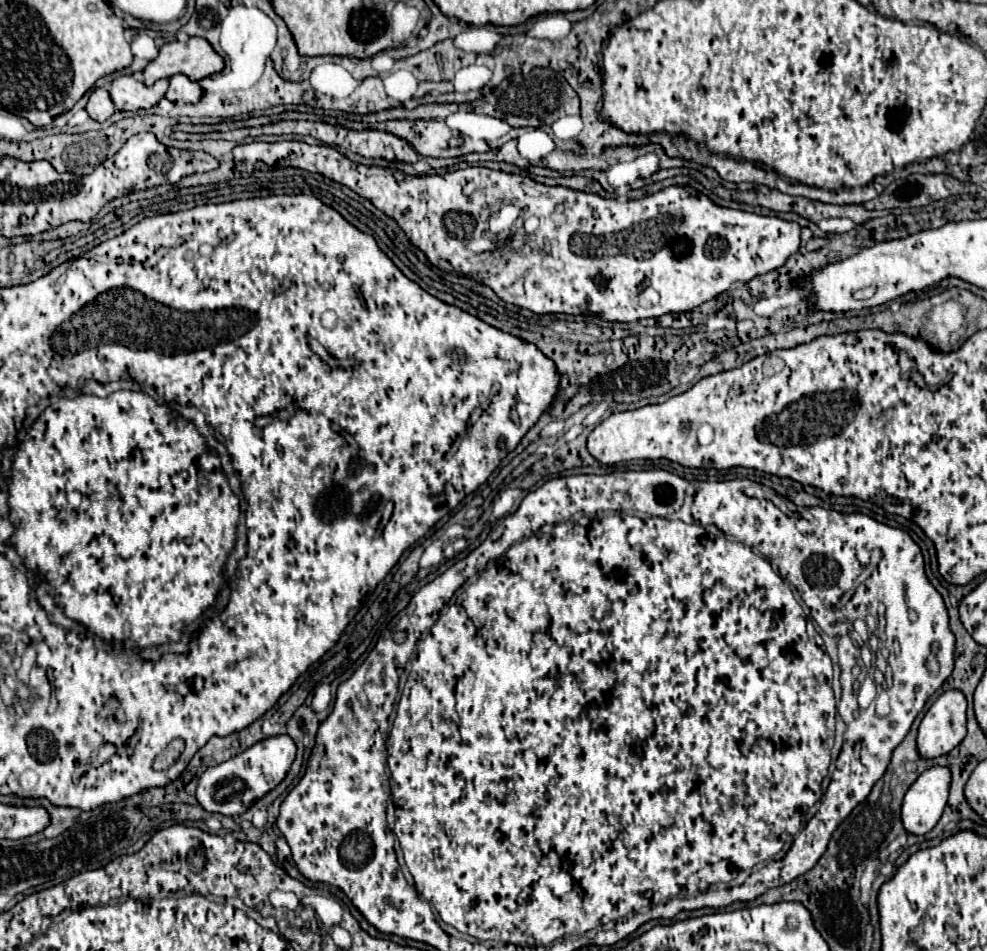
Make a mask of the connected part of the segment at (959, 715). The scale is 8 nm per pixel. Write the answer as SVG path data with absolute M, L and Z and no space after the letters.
M944 691L926 711L918 729L918 751L926 759L948 755L966 737L966 707L962 691Z

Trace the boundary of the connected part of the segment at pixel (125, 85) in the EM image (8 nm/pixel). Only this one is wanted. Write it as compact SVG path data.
M120 75L112 81L110 95L120 111L138 111L158 105L160 99L166 95L166 89L168 89L168 79L160 79L152 87L146 87L144 83L136 81L132 75Z

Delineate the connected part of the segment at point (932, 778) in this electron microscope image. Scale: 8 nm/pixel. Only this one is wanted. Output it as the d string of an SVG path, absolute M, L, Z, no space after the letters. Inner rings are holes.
M930 767L908 789L902 803L902 823L914 835L926 835L938 823L952 783L950 767Z

